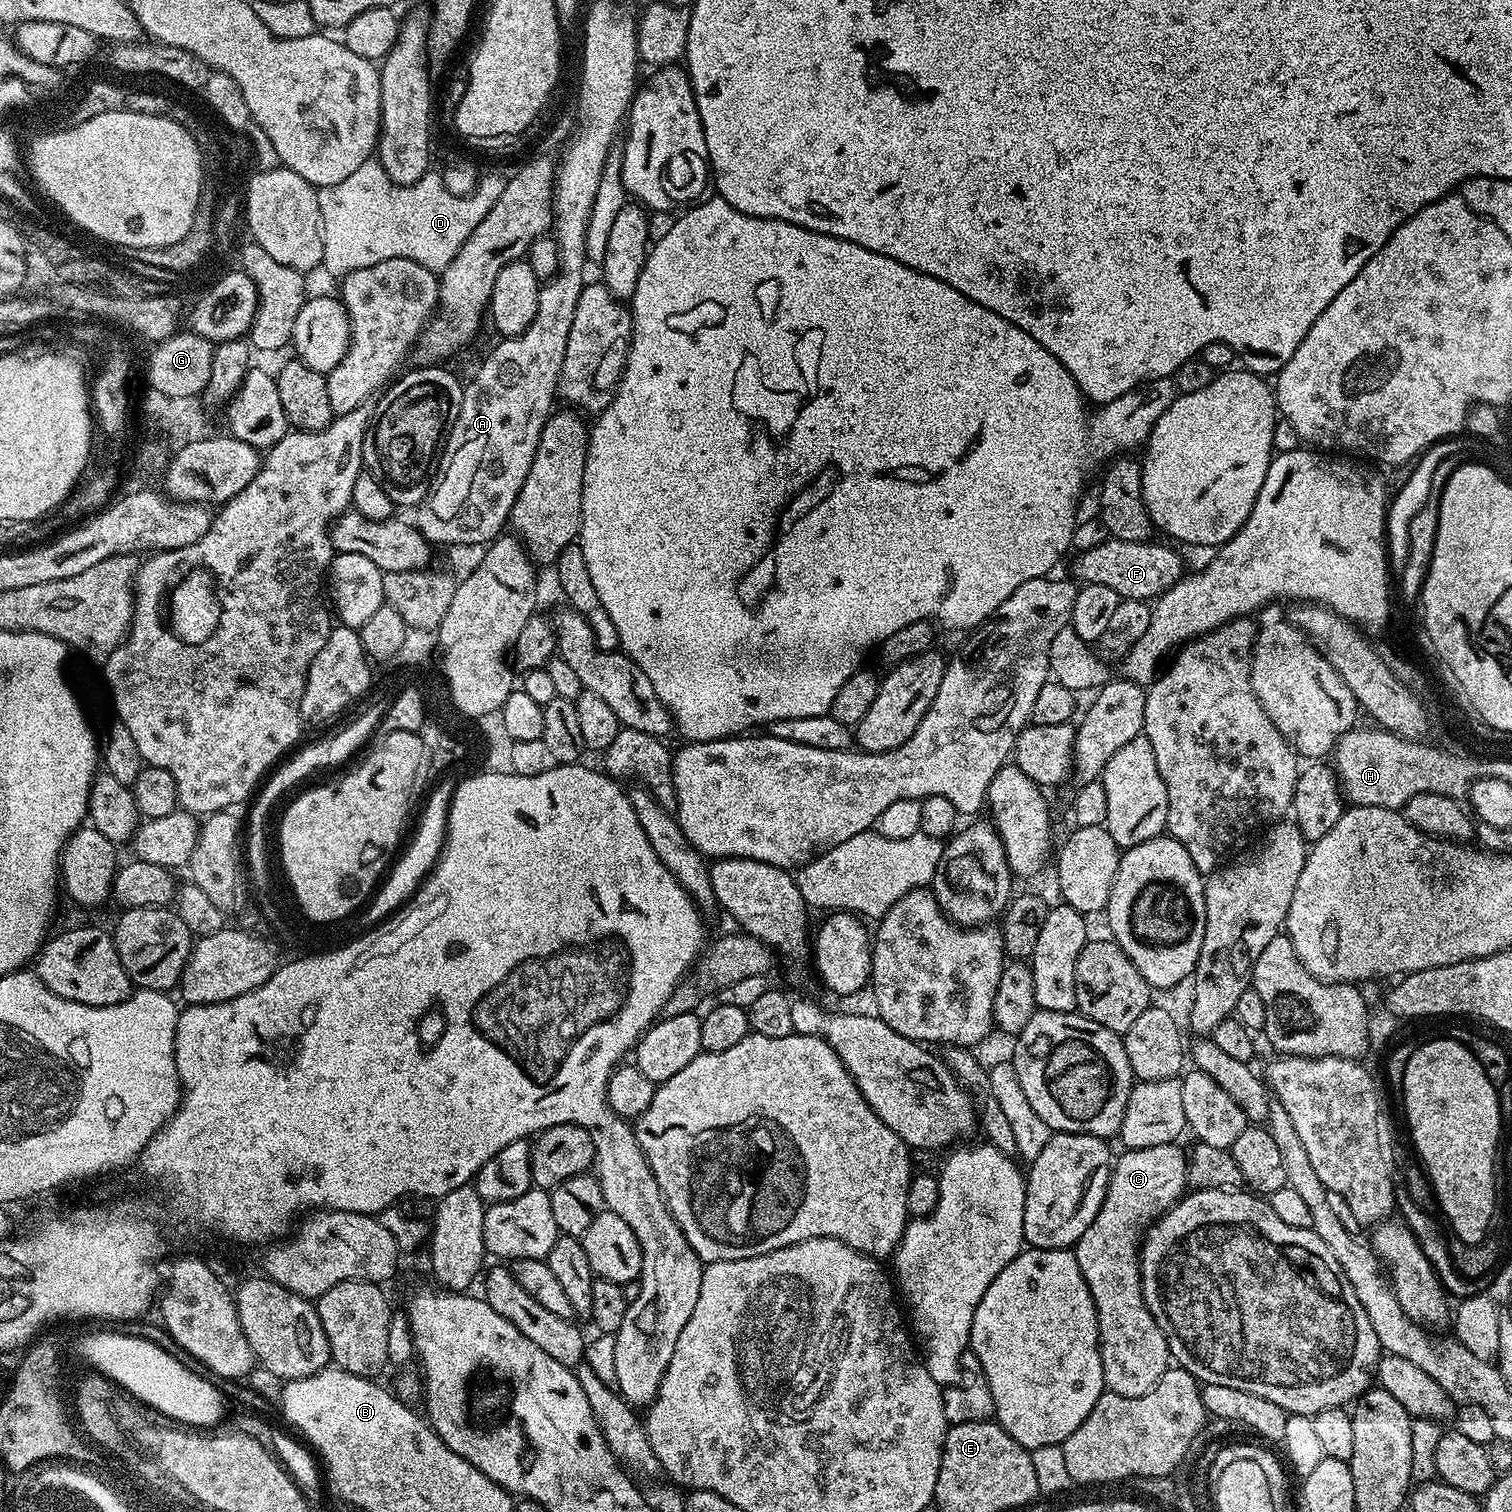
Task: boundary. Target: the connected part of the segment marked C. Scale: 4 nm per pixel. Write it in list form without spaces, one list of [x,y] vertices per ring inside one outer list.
[[[1175,1143],[1121,1151],[1121,1156],[1119,1153],[1112,1165],[1112,1176],[1108,1180],[1108,1189],[1098,1214],[1094,1222],[1086,1226],[1086,1234],[1082,1234],[1082,1238],[1078,1238],[1078,1242],[1074,1245],[1076,1261],[1082,1270],[1082,1278],[1086,1278],[1086,1286],[1090,1286],[1090,1294],[1094,1298],[1094,1306],[1098,1314],[1098,1334],[1100,1335],[1105,1389],[1114,1394],[1122,1394],[1126,1398],[1138,1398],[1146,1394],[1170,1367],[1166,1334],[1162,1334],[1158,1322],[1154,1322],[1142,1294],[1140,1249],[1148,1229],[1181,1196],[1185,1195],[1189,1187],[1188,1152],[1180,1147],[1179,1143]]]

